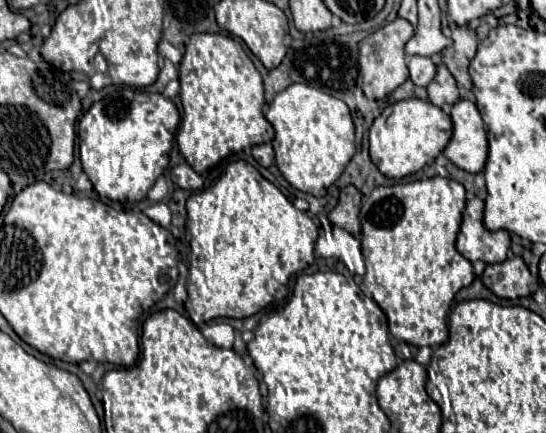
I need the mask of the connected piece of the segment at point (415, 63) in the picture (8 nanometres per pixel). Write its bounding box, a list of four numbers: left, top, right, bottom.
[408,55,436,87]

